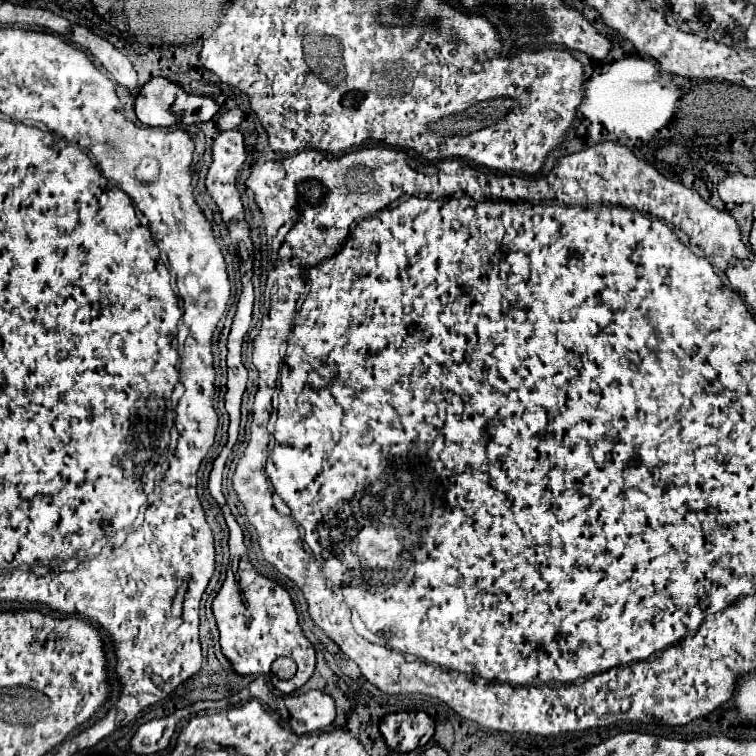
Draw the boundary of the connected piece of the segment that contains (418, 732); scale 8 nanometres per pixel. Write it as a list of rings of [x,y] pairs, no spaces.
[[[423,711],[389,713],[381,719],[381,735],[393,751],[413,751],[423,747],[435,733],[435,721]]]

